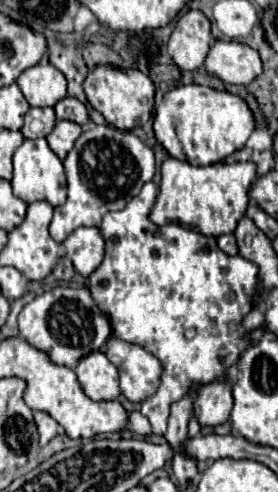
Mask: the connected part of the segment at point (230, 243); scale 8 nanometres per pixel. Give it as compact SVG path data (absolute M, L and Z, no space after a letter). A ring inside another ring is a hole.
M232 233L228 235L220 235L218 237L218 247L228 253L228 255L238 255L238 245L236 245L236 237Z

